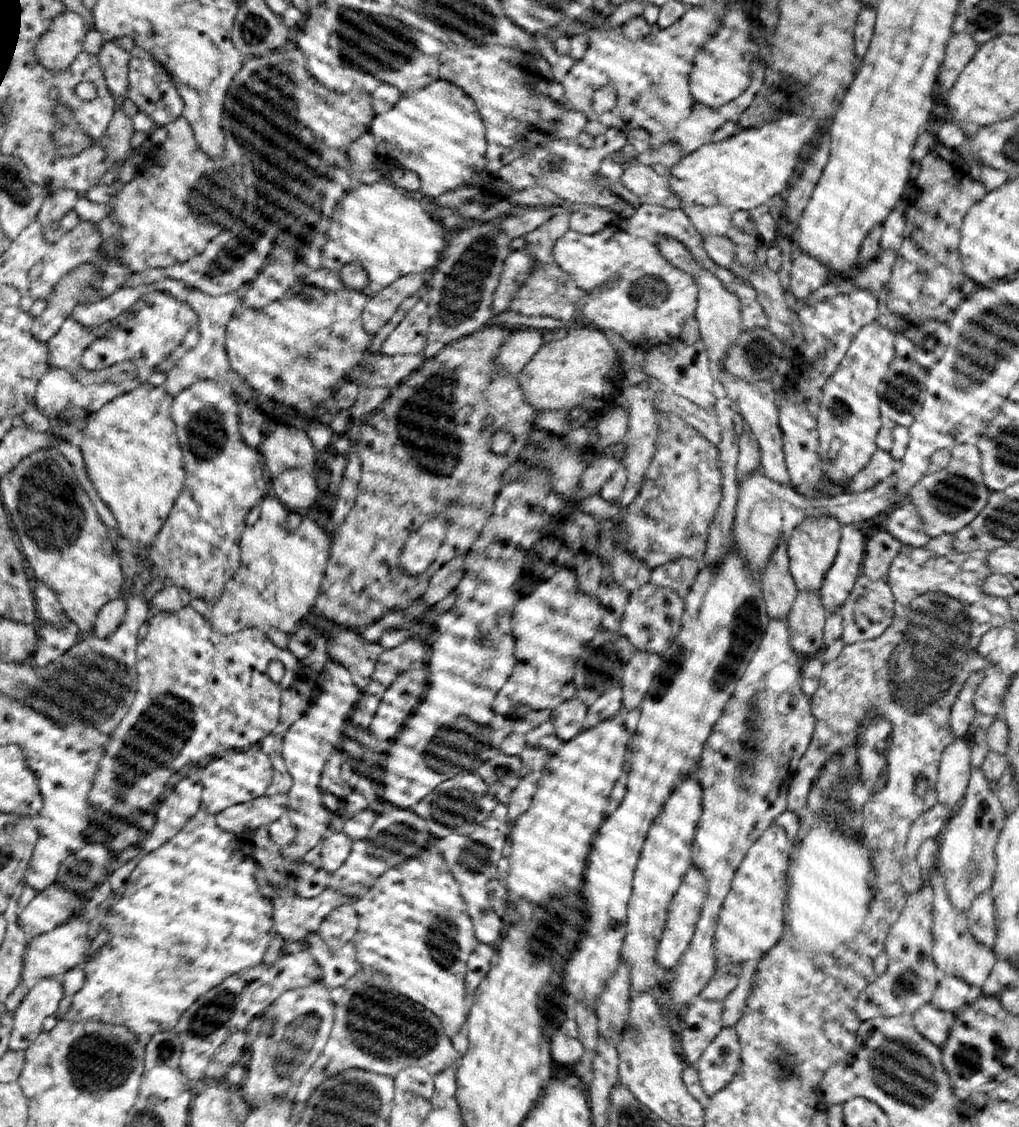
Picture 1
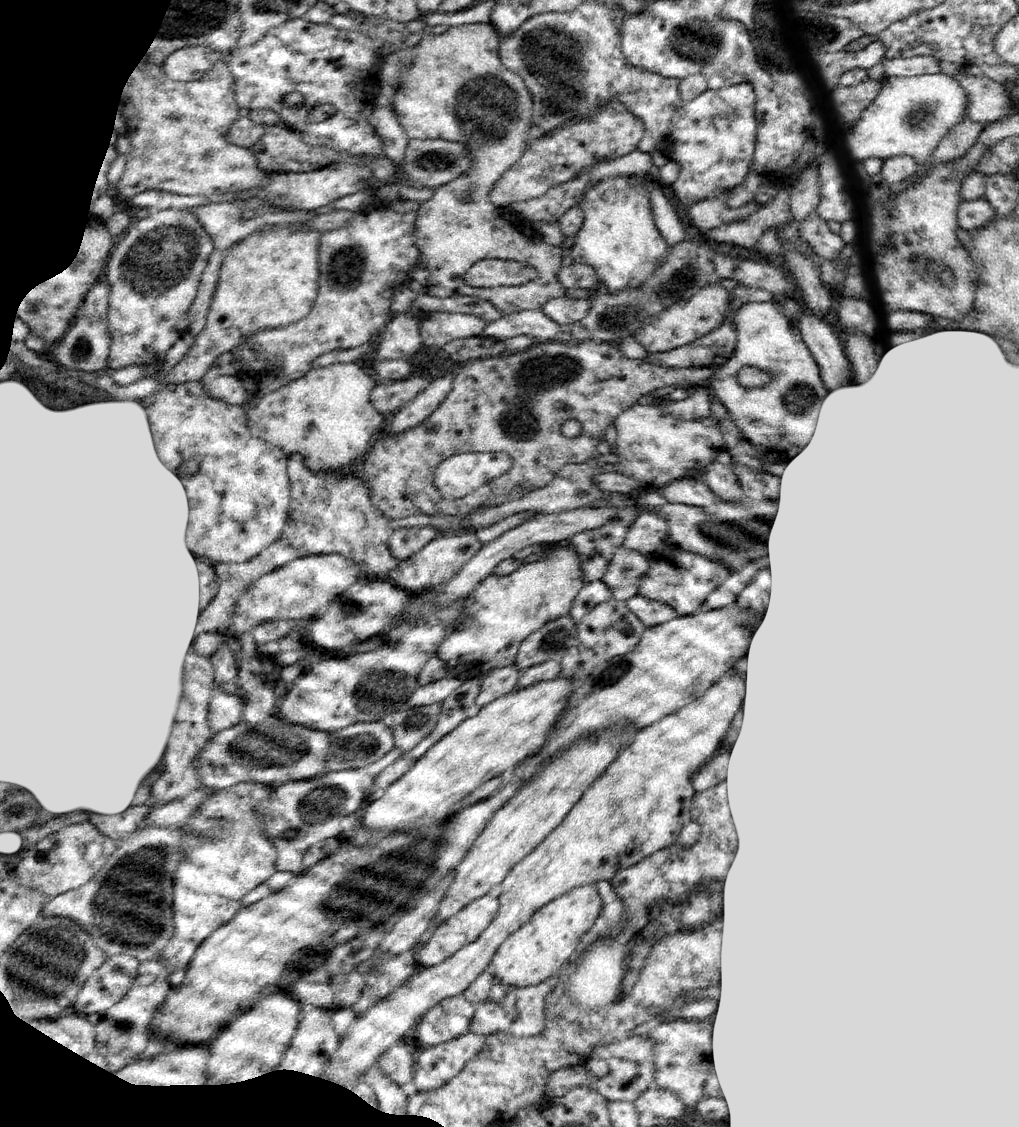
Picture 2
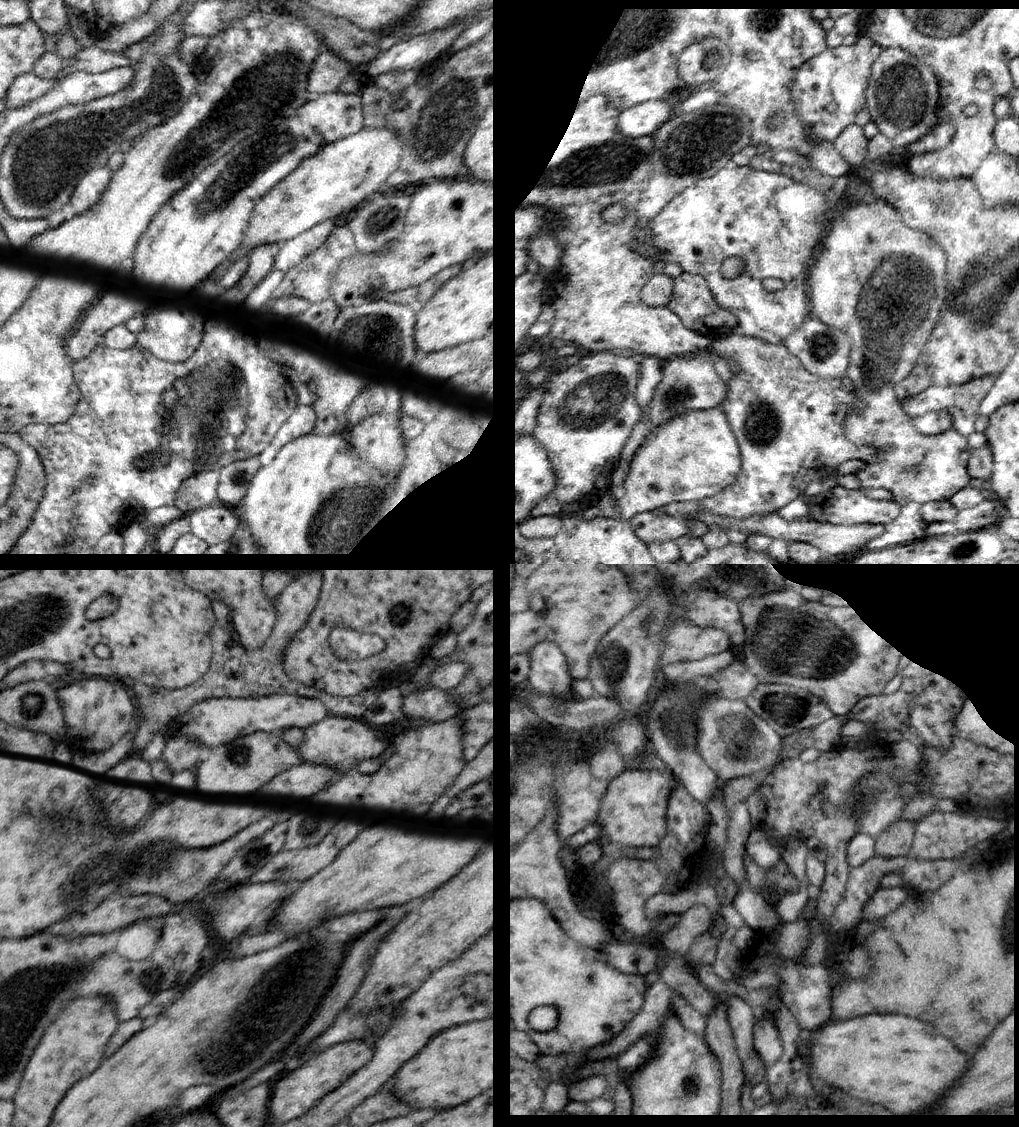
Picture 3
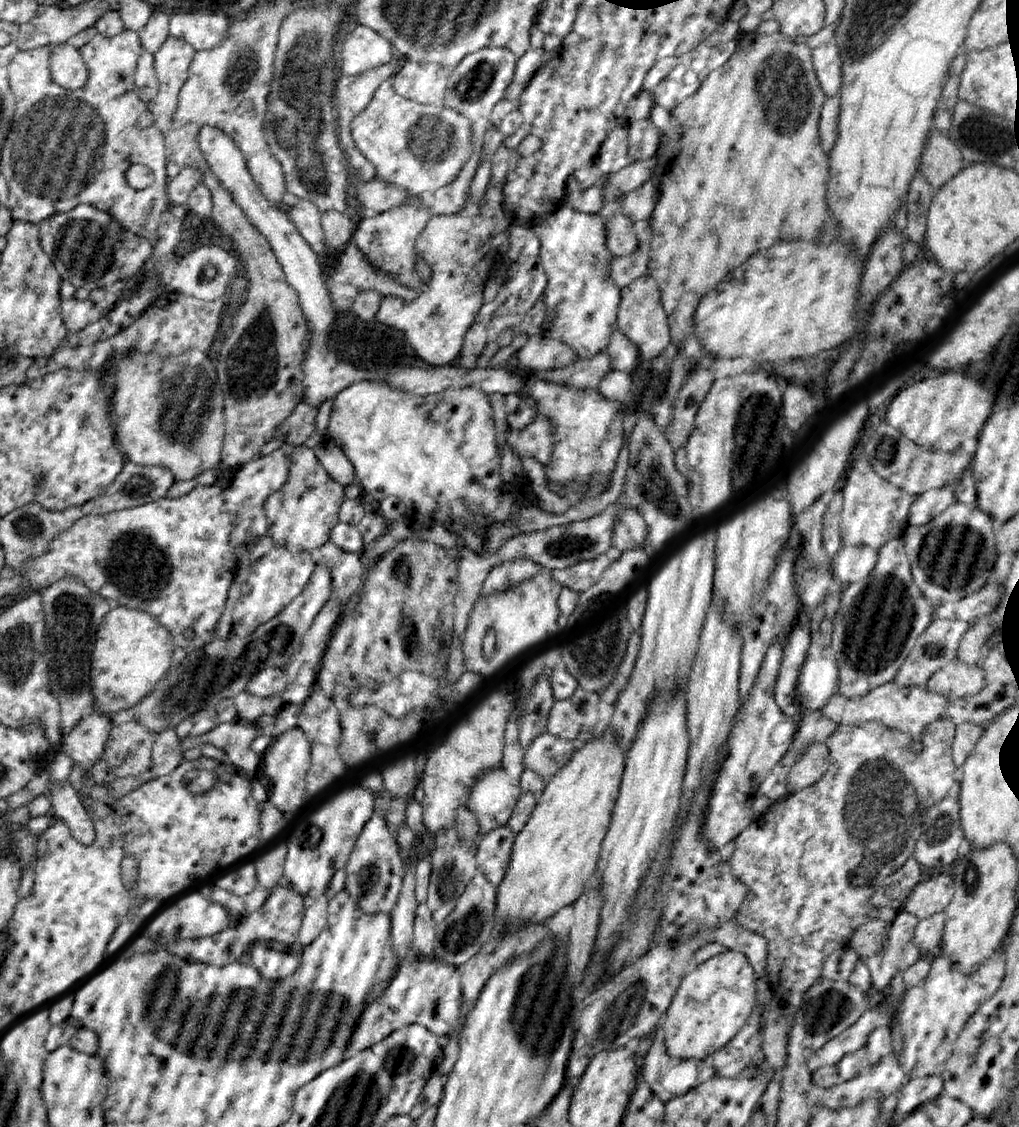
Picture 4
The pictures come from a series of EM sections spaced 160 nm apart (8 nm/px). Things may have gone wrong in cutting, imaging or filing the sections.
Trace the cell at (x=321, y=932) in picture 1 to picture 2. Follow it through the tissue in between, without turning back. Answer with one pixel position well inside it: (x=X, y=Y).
(x=188, y=731)

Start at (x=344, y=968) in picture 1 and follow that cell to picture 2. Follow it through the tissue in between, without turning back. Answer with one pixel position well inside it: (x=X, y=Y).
(x=177, y=812)

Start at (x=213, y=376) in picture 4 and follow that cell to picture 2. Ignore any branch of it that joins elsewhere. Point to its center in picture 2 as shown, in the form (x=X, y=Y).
(x=457, y=90)

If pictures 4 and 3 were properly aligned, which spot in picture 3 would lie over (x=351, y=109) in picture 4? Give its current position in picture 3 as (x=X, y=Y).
(x=687, y=658)

